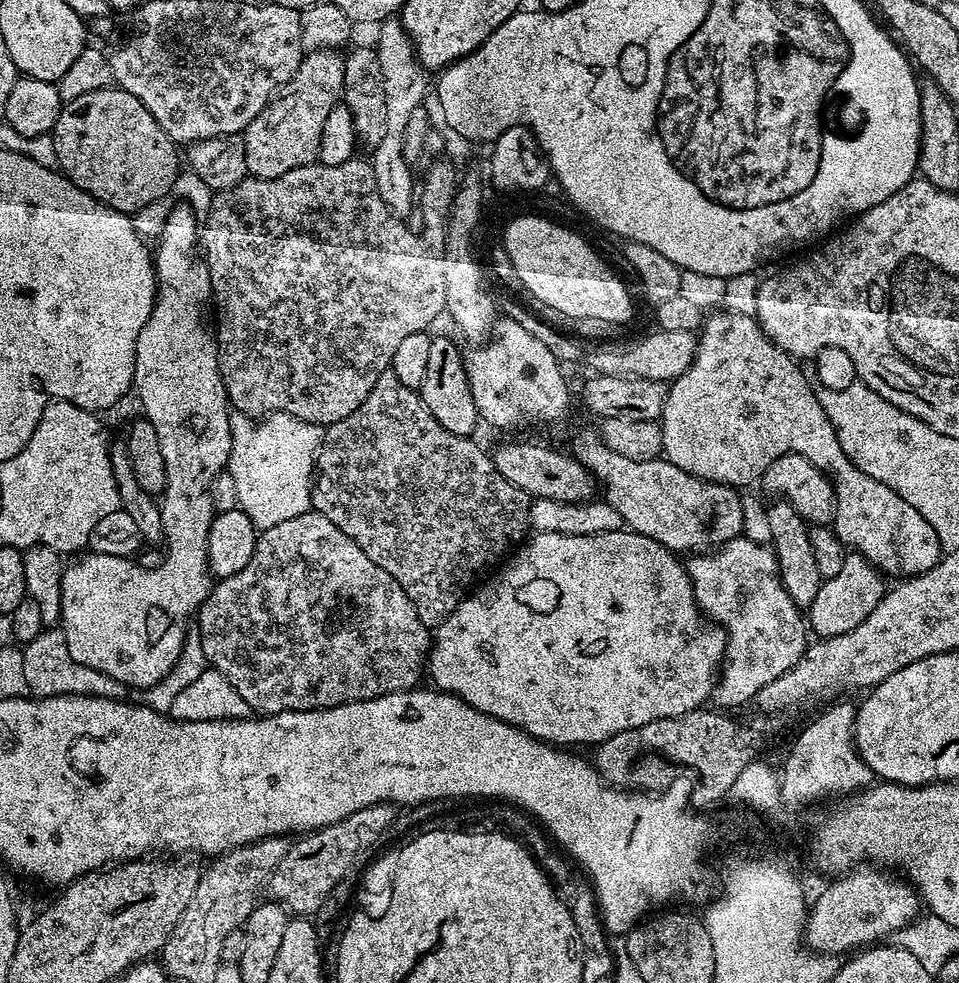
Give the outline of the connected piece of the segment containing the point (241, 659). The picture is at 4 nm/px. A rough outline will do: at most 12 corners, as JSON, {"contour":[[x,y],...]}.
{"contour":[[309,510],[198,609],[262,716],[415,688],[430,629]]}

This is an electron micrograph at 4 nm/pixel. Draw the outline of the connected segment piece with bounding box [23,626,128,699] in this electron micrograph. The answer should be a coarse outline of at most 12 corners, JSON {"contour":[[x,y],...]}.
{"contour":[[63,629],[25,645],[28,689],[125,699],[127,685],[74,662]]}

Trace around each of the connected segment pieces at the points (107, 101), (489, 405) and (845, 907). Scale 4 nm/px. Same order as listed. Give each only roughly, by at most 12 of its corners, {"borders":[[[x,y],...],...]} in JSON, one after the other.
{"borders":[[[115,86],[61,107],[59,171],[133,214],[165,199],[176,141]],[[511,317],[463,355],[481,421],[552,424],[563,365]],[[857,866],[811,901],[802,940],[836,954],[911,924],[907,879]]]}

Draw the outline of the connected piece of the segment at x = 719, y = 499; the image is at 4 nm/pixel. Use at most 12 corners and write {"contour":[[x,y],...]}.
{"contour":[[594,433],[570,452],[625,525],[676,552],[741,535],[735,487]]}

